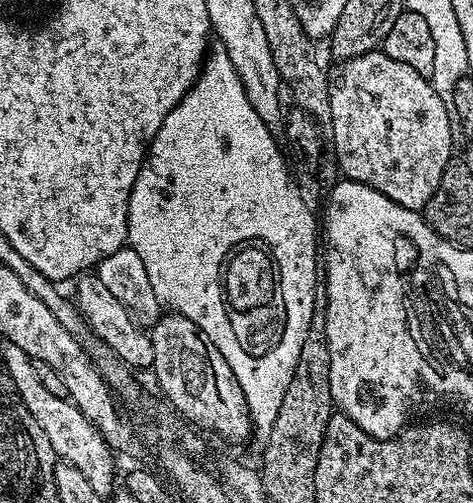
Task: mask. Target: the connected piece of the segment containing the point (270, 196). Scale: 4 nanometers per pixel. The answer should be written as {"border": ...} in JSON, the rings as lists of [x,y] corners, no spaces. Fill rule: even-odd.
{"border":[[[223,48],[209,49],[204,65],[200,68],[200,76],[196,83],[182,96],[178,105],[162,120],[162,128],[148,145],[148,153],[138,172],[138,180],[134,180],[134,188],[130,192],[128,205],[128,241],[127,245],[142,259],[146,273],[150,275],[150,285],[154,288],[154,296],[165,307],[175,308],[186,320],[194,320],[198,328],[226,356],[226,364],[230,364],[230,372],[238,380],[242,396],[246,398],[248,415],[252,418],[253,431],[260,436],[267,436],[274,428],[274,420],[278,420],[278,408],[282,408],[282,396],[286,396],[286,388],[290,388],[290,380],[294,376],[294,364],[298,364],[298,352],[302,352],[302,340],[306,340],[306,332],[310,328],[310,320],[314,312],[314,300],[318,297],[318,218],[312,215],[310,207],[304,203],[288,166],[284,163],[284,154],[276,143],[273,131],[254,112],[246,92],[242,88],[242,80],[230,62],[230,56]]]}

